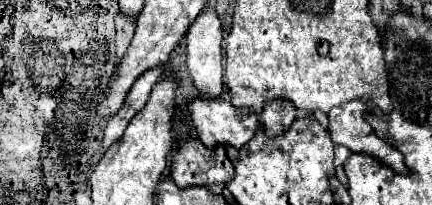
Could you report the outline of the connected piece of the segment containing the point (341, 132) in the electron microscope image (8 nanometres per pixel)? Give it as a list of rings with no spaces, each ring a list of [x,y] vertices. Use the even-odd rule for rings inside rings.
[[[349,101],[333,107],[331,113],[327,113],[331,141],[335,145],[345,145],[353,153],[367,153],[371,157],[377,157],[397,173],[407,173],[403,155],[395,147],[379,139],[371,125],[363,119],[367,111],[371,111],[371,107],[365,105],[365,101]]]

